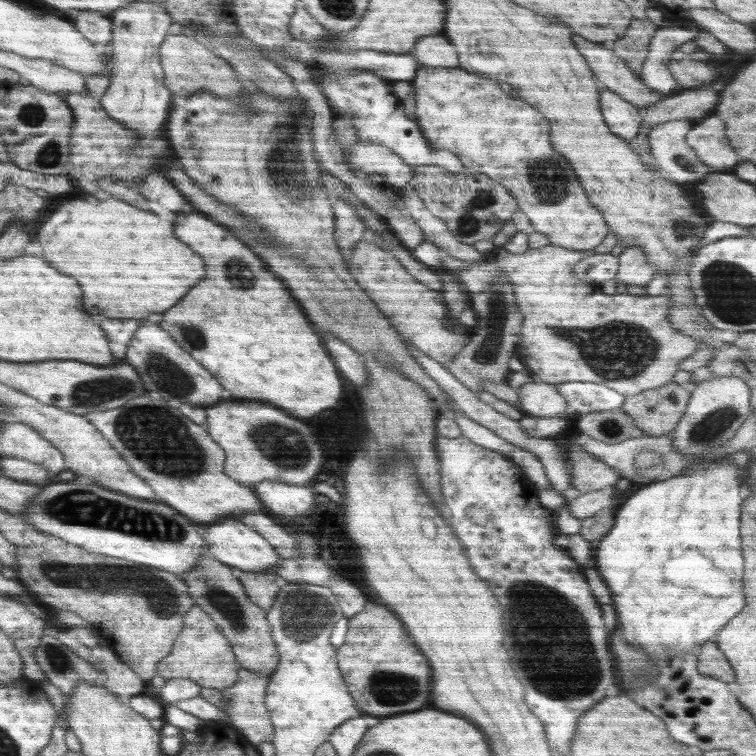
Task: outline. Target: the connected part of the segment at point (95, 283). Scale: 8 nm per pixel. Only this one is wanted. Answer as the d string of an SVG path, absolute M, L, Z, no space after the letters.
M82 196L84 198L66 200L58 208L54 208L46 222L40 226L36 240L40 240L44 258L50 260L54 268L62 268L62 272L66 272L68 276L82 280L82 288L86 288L86 312L106 318L138 320L148 314L172 308L200 278L204 278L202 258L174 238L173 221L160 220L152 212L142 212L132 204L113 197L108 200L93 200Z

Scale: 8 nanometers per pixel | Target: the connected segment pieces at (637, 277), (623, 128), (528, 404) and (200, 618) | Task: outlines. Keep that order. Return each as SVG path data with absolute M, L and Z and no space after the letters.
M626 248L620 255L620 266L617 270L617 284L636 284L636 286L644 286L652 280L654 266L646 262L646 254L642 249Z
M600 87L599 105L609 129L625 141L633 142L641 125L638 109L614 91Z
M535 380L517 388L519 408L537 419L569 412L566 399L556 390L555 385Z
M198 604L185 614L182 632L177 636L170 654L156 666L157 675L165 680L189 679L201 688L214 688L218 691L232 687L240 669L230 641Z

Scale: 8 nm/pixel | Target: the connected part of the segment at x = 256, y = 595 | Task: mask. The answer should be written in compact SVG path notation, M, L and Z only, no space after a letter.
M231 567L233 575L243 584L248 598L260 608L266 609L274 604L275 596L286 581L274 573L246 572L236 567Z

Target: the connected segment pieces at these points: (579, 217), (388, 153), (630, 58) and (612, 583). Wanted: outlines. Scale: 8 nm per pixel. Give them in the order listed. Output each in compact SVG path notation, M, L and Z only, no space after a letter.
M424 67L418 69L411 84L414 86L417 123L432 148L450 150L467 169L474 169L498 182L517 200L521 212L530 220L532 230L546 235L549 245L570 250L592 250L606 238L608 228L602 213L592 207L584 196L578 176L570 163L550 148L550 124L541 112L522 99L514 100L502 94L496 78L482 78L460 68Z
M357 142L349 150L348 166L362 173L384 175L388 187L402 191L414 176L411 164L406 164L398 155L381 144Z
M634 21L629 24L622 38L613 41L614 54L621 58L626 66L638 75L643 62L653 46L654 33L660 27L655 23Z
M712 462L708 469L695 471L690 475L674 475L672 478L658 481L648 485L635 494L632 494L622 506L615 512L615 523L612 528L602 538L600 546L596 546L598 554L595 554L595 568L608 584L608 588L613 600L613 607L617 612L618 628L622 630L622 638L627 644L642 649L649 655L649 659L654 659L657 654L667 652L667 654L683 654L684 652L696 652L706 640L710 640L718 630L724 628L724 624L734 618L742 608L744 608L744 592L742 592L742 548L740 548L740 504L744 500L747 466L732 464L718 464Z

